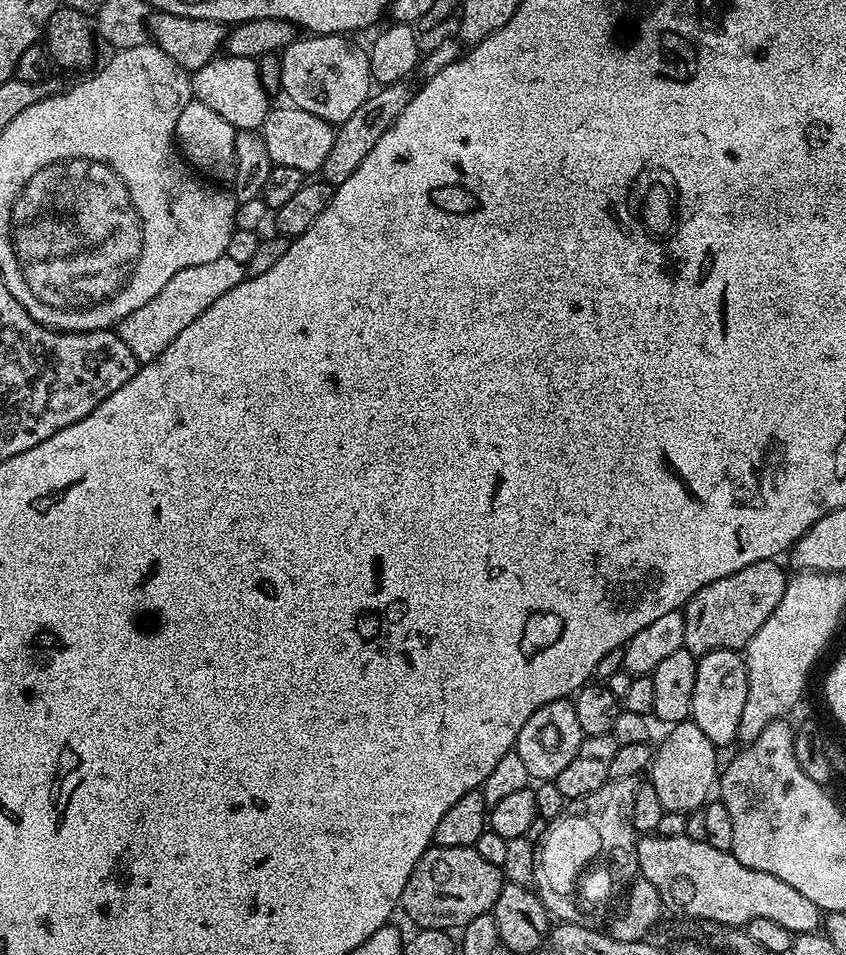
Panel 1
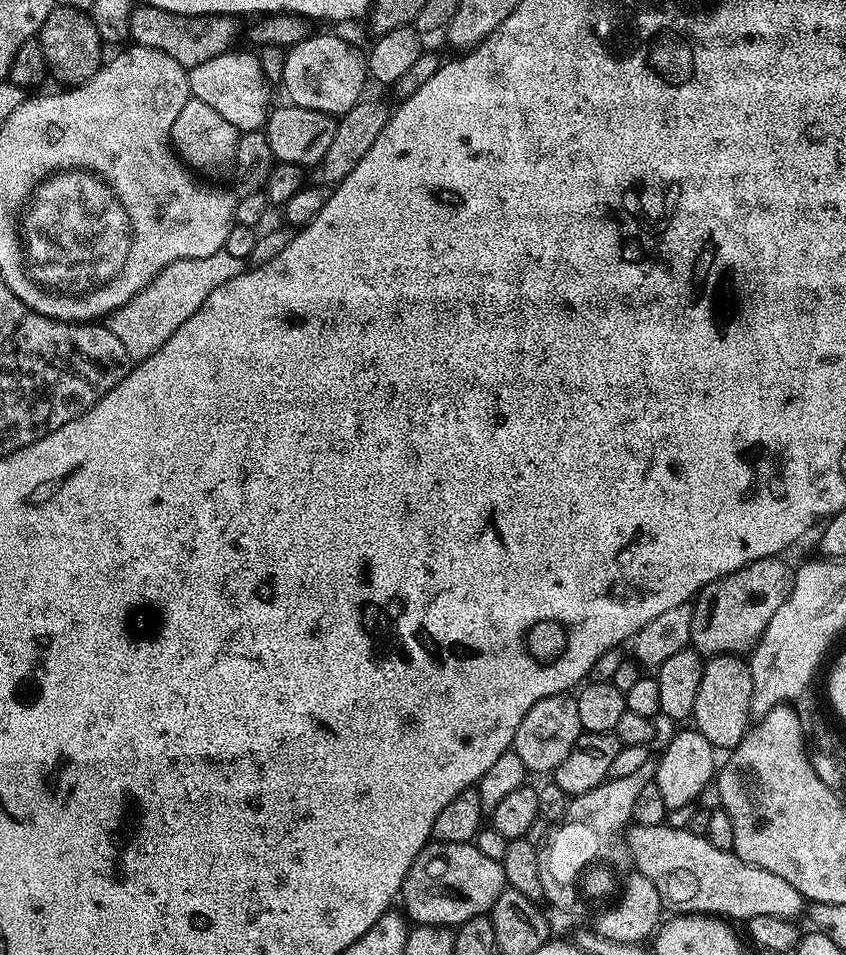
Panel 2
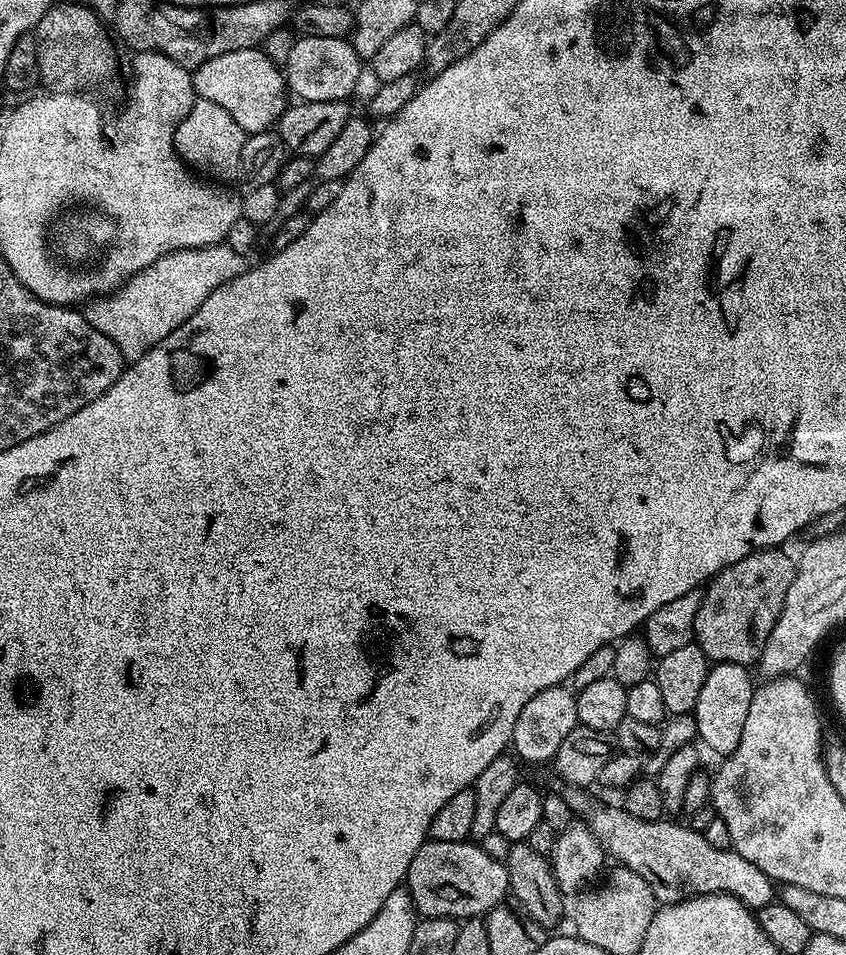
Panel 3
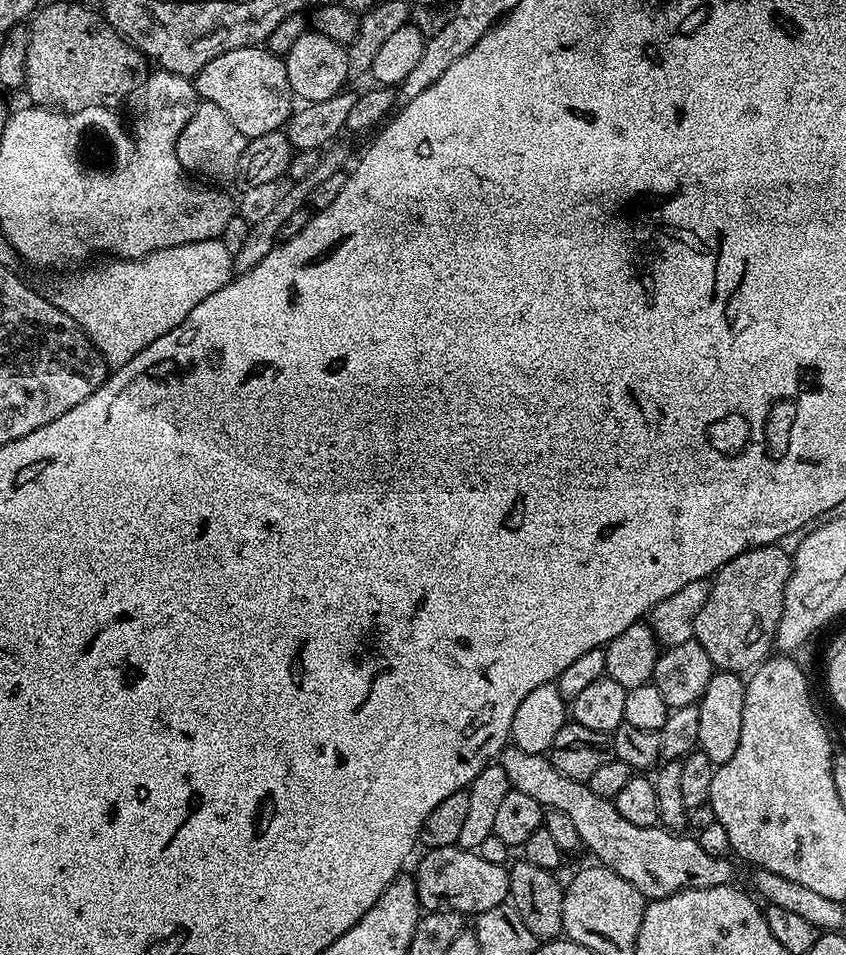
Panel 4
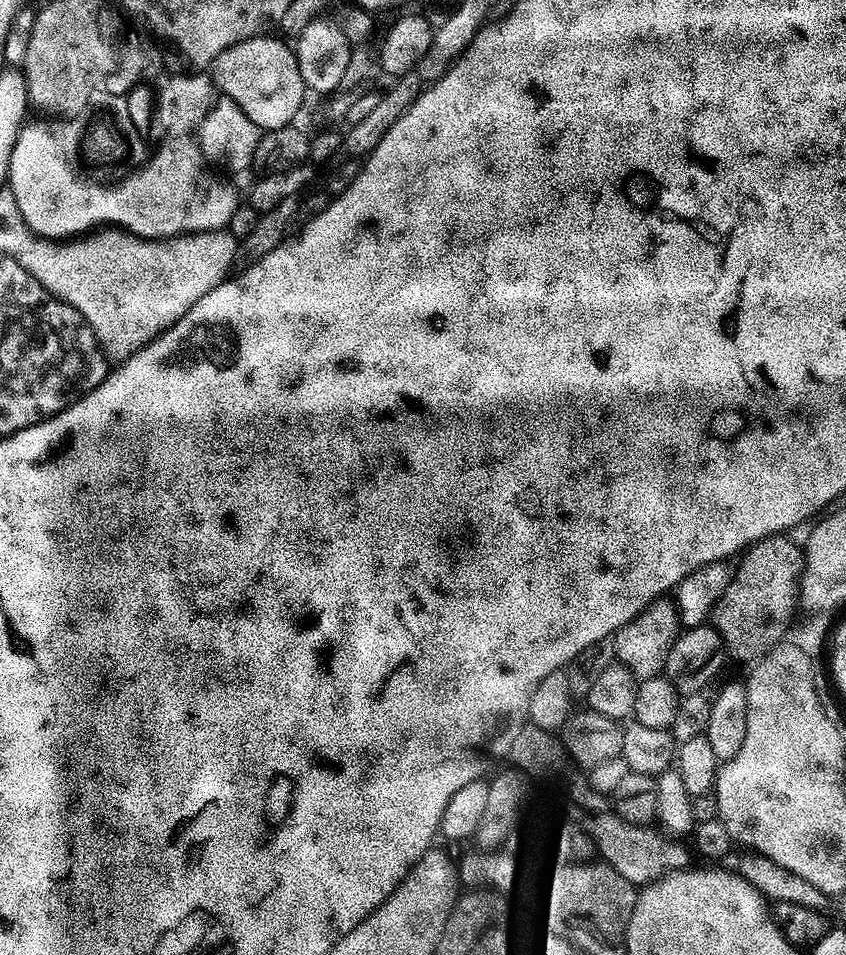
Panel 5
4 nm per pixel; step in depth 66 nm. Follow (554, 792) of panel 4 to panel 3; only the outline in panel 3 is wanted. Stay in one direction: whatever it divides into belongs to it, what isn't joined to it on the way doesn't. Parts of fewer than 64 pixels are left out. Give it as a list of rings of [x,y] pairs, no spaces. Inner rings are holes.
[[[564,784],[558,795],[567,802],[570,811],[587,824],[611,859],[613,856],[623,867],[646,878],[650,890],[661,905],[677,904],[692,896],[709,896],[719,892],[738,898],[753,910],[769,907],[773,903],[772,879],[762,874],[754,862],[746,862],[746,858],[737,852],[710,846],[703,832],[695,832],[683,823],[671,824],[668,818],[634,818],[634,814],[625,812],[623,807],[611,808],[608,804],[591,800],[585,789],[575,788],[572,784]]]

